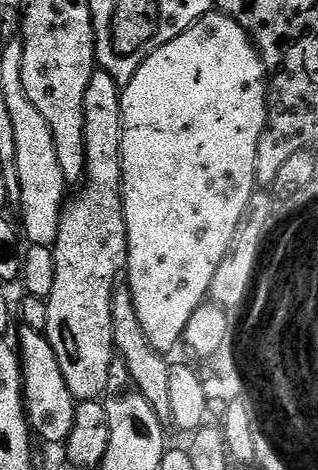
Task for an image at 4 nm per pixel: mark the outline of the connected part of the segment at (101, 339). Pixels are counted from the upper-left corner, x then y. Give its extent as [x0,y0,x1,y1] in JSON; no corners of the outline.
[45,68,127,403]

